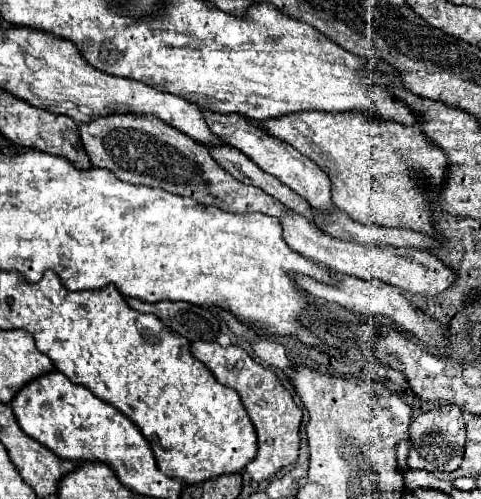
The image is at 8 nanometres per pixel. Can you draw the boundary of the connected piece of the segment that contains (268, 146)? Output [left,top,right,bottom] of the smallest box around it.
[203,111,333,213]

